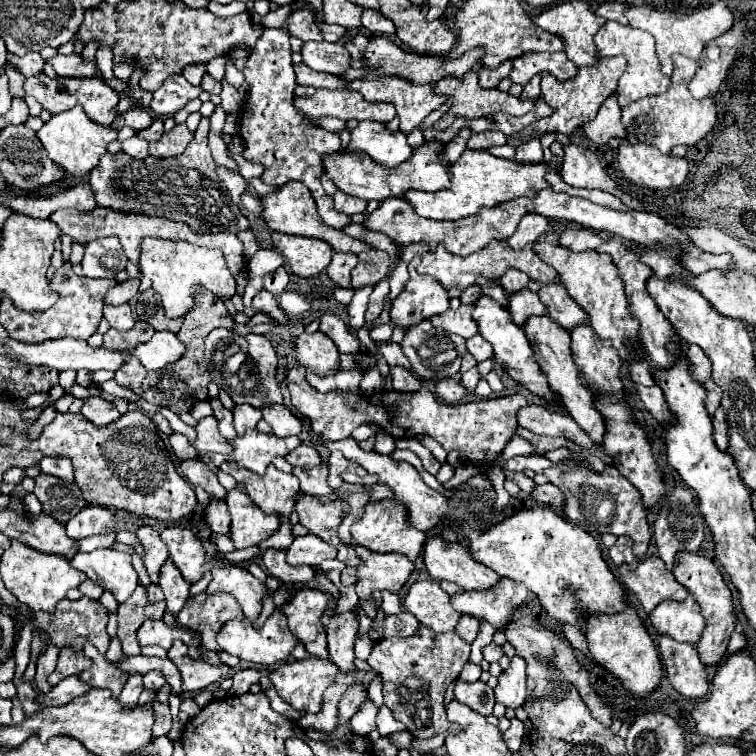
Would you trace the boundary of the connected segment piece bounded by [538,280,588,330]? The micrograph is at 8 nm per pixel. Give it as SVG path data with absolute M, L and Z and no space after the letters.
M556 280L550 284L544 284L540 288L538 296L548 310L548 316L566 330L572 330L574 326L588 320L588 316L584 314L584 308L580 304L576 304L570 298L570 294L564 290L564 284L560 284Z

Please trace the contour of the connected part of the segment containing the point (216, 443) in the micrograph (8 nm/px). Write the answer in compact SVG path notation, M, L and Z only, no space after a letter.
M208 416L204 420L198 422L196 426L198 438L194 442L194 448L198 452L220 452L220 454L232 454L232 444L222 438L222 434L218 432L218 422L214 416Z

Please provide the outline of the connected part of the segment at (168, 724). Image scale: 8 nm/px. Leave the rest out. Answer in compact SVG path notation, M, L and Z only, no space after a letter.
M154 702L154 710L156 710L156 724L154 724L154 734L156 736L166 736L172 728L172 716L170 716L170 708L168 704L156 704Z

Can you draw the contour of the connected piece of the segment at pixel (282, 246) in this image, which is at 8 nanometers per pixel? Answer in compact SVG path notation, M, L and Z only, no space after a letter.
M272 232L274 248L288 260L290 270L296 276L316 276L320 274L332 260L334 250L316 238L290 236L282 232Z

